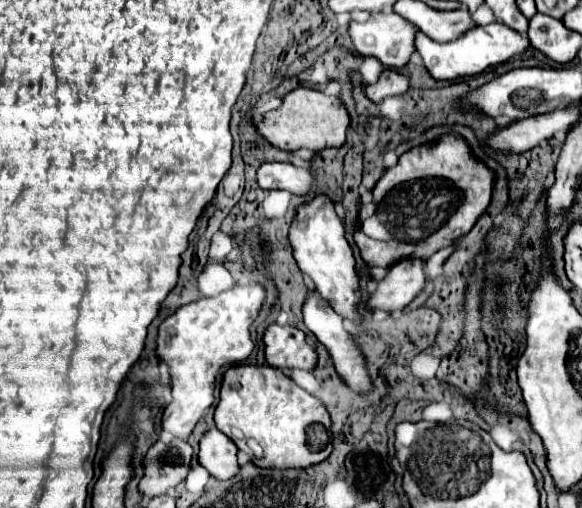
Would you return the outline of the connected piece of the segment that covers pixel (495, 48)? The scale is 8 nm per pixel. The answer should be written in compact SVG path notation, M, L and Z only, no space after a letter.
M492 22L492 24L486 24L486 26L474 26L452 42L436 42L422 32L418 32L416 40L414 40L414 46L420 52L420 56L424 60L424 66L428 68L428 72L434 80L454 80L458 76L480 74L486 68L502 64L508 58L512 58L514 54L524 52L528 48L528 44L530 44L528 38L520 36L518 32L510 30L508 26L504 26L500 22Z

